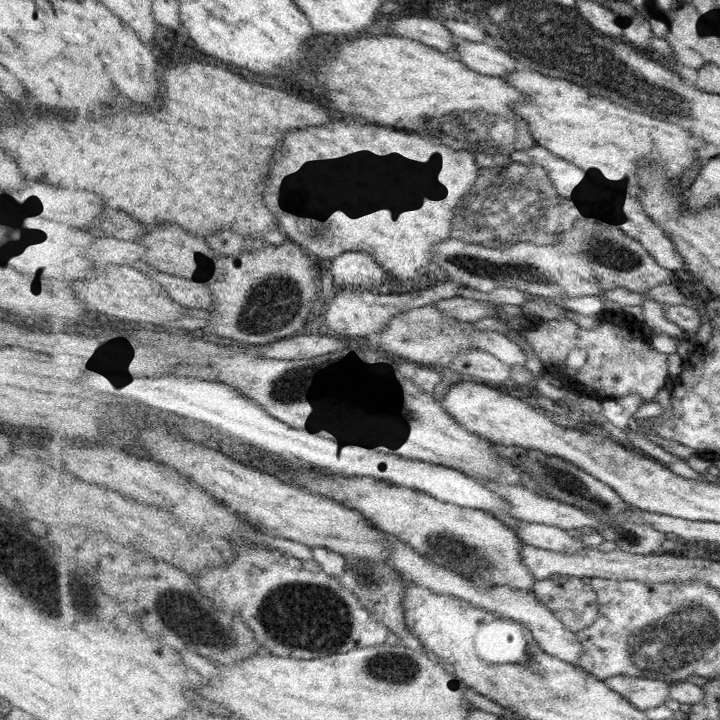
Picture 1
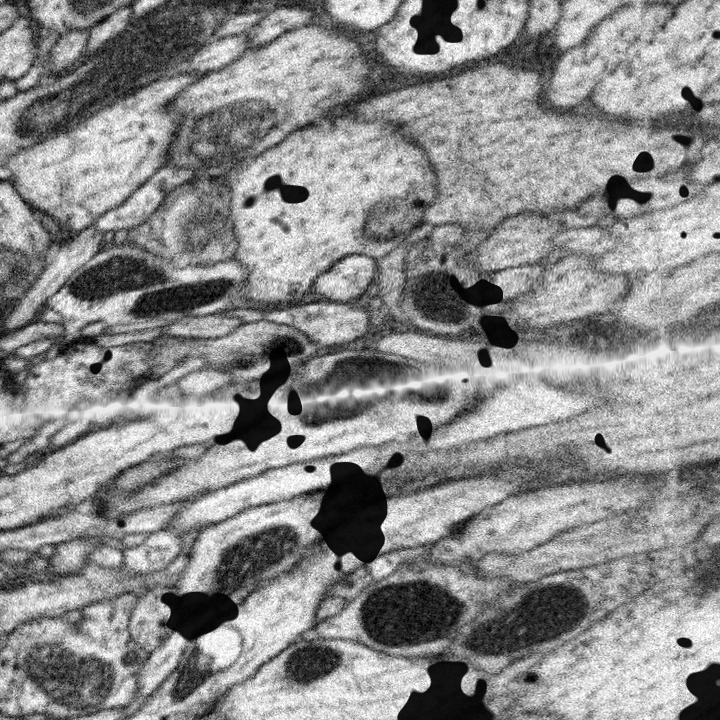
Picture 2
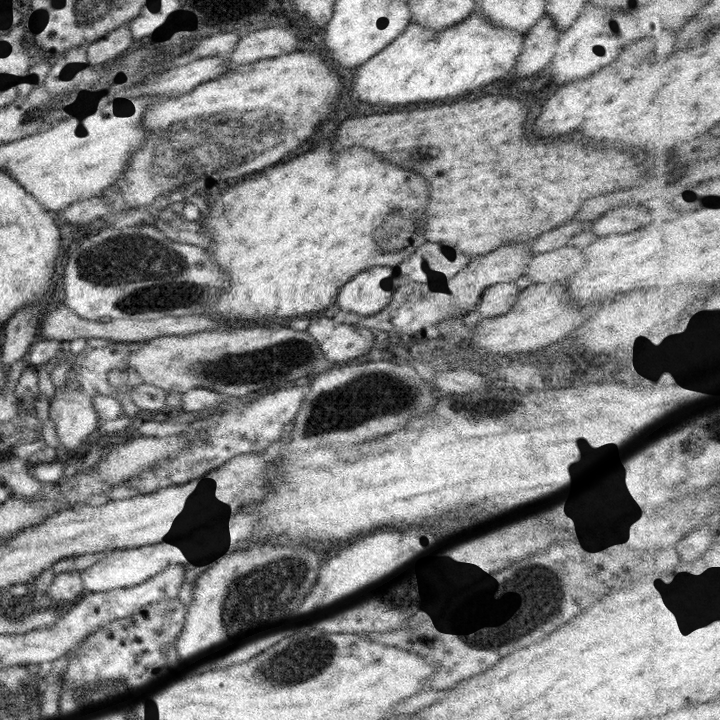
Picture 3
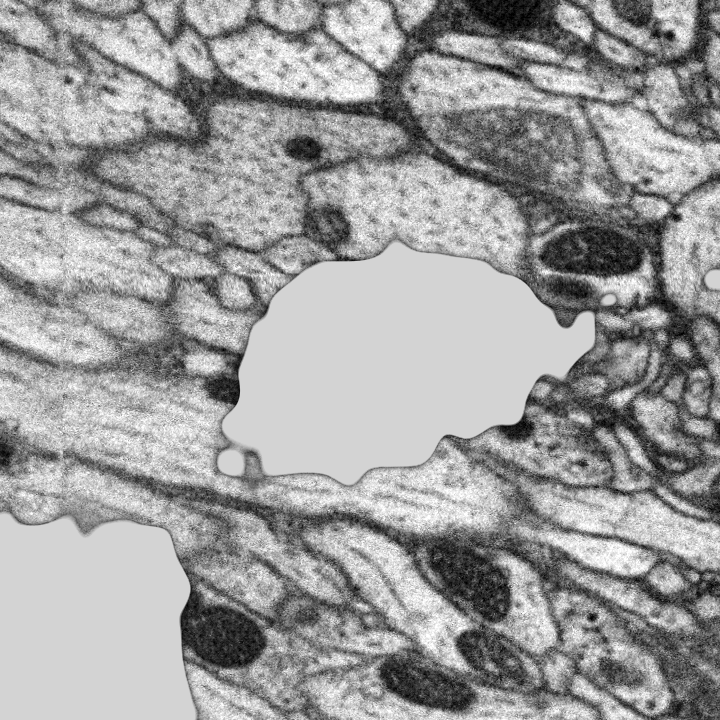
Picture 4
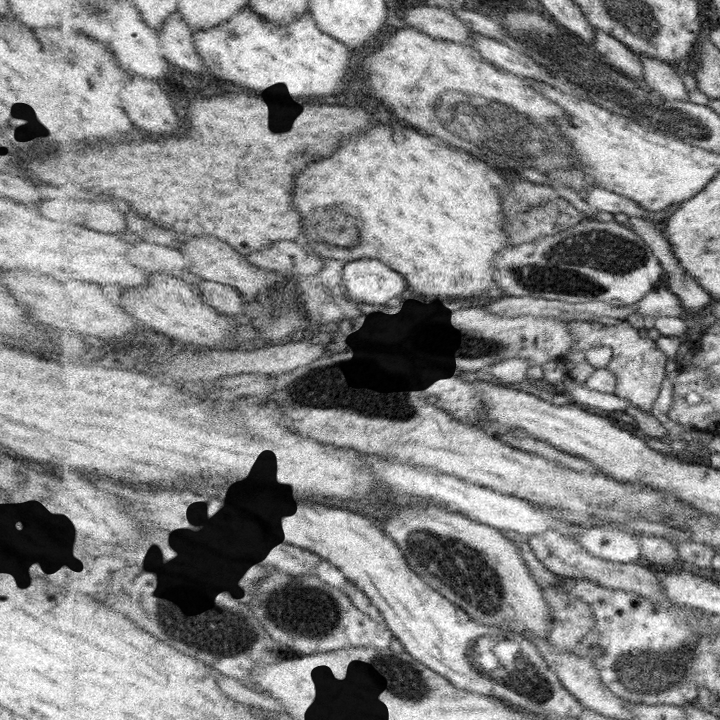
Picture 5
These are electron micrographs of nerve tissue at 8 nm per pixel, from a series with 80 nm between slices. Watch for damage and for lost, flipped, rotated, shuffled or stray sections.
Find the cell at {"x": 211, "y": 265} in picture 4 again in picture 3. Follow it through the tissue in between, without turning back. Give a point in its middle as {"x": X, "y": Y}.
{"x": 556, "y": 265}

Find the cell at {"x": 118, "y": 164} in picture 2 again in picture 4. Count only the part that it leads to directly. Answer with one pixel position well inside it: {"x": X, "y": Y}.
{"x": 641, "y": 154}

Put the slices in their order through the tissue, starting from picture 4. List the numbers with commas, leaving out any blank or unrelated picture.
4, 3, 5, 2, 1

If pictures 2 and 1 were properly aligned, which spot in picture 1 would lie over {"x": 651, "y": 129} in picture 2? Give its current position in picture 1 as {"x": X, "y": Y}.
{"x": 74, "y": 134}

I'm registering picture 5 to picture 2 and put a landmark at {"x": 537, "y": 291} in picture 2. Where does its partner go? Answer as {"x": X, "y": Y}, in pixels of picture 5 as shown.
{"x": 183, "y": 302}

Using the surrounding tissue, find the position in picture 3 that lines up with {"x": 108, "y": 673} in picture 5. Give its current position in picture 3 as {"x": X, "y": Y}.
{"x": 618, "y": 657}

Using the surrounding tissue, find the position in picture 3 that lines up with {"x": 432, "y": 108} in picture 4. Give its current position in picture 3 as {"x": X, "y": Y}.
{"x": 289, "y": 111}

